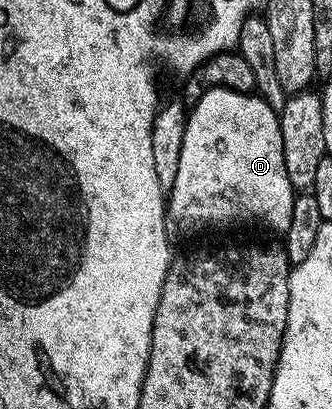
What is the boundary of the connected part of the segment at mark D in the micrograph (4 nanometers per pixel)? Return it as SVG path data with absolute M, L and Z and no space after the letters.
M206 87L185 117L179 171L175 173L175 182L167 189L168 223L174 229L182 228L185 232L192 228L262 224L277 234L284 234L287 226L291 226L294 195L291 178L287 178L287 162L283 162L283 130L278 109L267 106L265 99L253 92Z

